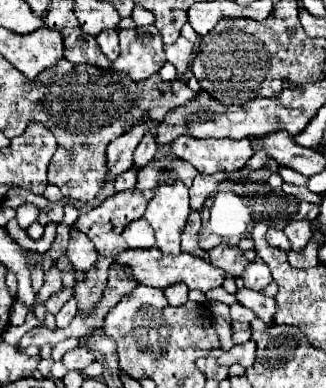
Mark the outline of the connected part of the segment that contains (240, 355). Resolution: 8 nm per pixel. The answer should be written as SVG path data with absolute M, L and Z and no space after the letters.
M249 340L245 344L241 344L241 346L233 346L229 352L225 352L223 356L219 356L217 362L225 364L225 366L231 366L235 362L241 364L243 368L253 366L253 362L255 362L255 342Z

